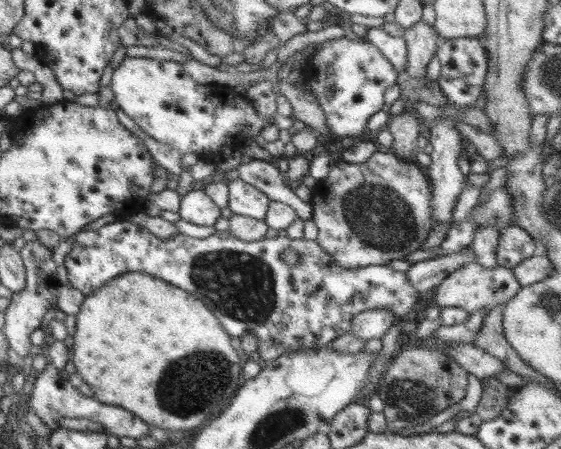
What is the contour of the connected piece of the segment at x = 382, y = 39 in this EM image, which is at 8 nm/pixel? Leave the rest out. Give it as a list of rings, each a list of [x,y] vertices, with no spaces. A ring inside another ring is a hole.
[[[369,27],[365,37],[374,47],[378,48],[377,52],[385,56],[385,60],[391,63],[397,73],[405,71],[408,46],[403,37],[391,36],[381,27]]]

